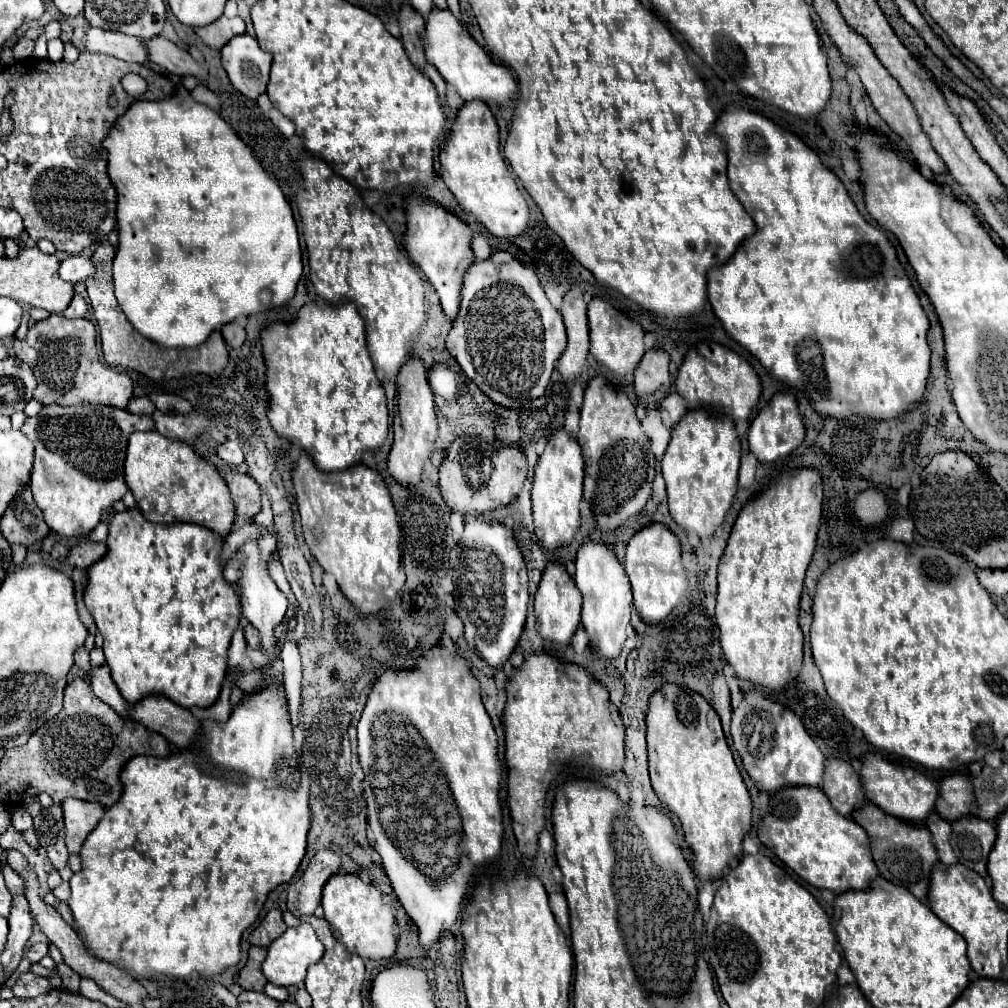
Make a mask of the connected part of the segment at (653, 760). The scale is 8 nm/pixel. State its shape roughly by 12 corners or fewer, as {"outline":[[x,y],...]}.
{"outline":[[701,693],[647,707],[649,775],[701,881],[743,855],[751,797]]}

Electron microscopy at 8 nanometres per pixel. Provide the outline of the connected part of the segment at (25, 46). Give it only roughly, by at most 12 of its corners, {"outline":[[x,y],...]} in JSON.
{"outline":[[19,39],[13,47],[17,61],[31,57],[35,41]]}

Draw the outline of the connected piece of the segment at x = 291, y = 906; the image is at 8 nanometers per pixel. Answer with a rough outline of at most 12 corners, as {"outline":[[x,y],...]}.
{"outline":[[331,849],[311,857],[299,881],[291,883],[287,909],[313,915],[321,889],[341,867]]}

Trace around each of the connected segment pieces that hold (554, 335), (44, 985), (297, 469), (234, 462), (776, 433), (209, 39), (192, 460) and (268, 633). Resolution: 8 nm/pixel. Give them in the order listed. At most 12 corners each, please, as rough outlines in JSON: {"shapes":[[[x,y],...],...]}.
{"shapes":[[[507,251],[463,277],[447,349],[487,397],[541,397],[565,345]],[[31,971],[13,987],[17,999],[31,999],[51,991],[51,983]],[[291,475],[313,557],[361,615],[405,585],[383,477]],[[229,439],[217,447],[219,455],[233,469],[243,463],[243,451]],[[775,393],[749,427],[761,463],[787,457],[805,437],[793,393]],[[219,17],[195,27],[199,39],[219,51],[233,35],[245,33],[241,17]],[[131,433],[125,481],[151,523],[221,537],[225,479],[183,441]],[[257,541],[239,549],[245,619],[271,665],[287,597],[269,577]]]}

